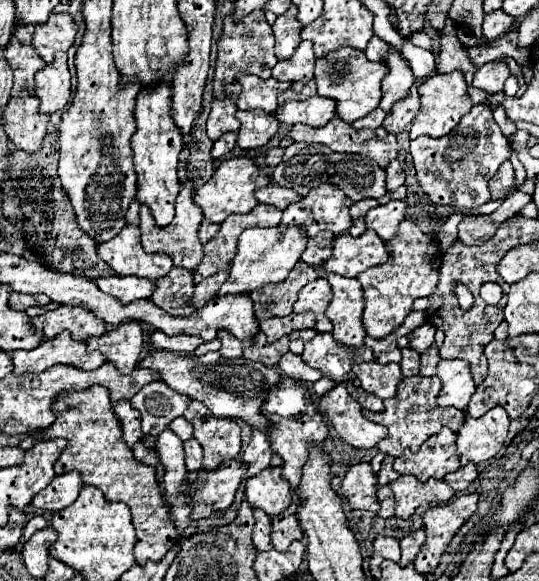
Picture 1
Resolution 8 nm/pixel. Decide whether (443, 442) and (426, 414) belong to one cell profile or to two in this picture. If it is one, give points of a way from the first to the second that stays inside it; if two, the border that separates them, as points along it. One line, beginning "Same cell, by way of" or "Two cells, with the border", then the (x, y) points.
Two cells, with the border (416, 451), (420, 450), (420, 447), (423, 445), (423, 442), (427, 441), (427, 438), (430, 438), (433, 434), (438, 434), (444, 425), (456, 433)

